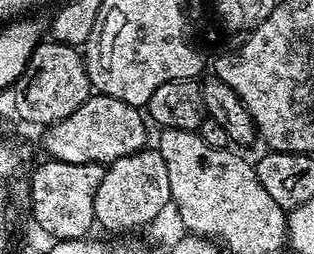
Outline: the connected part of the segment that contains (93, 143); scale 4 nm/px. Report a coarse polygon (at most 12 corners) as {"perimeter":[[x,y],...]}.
{"perimeter":[[91,94],[43,131],[51,160],[105,166],[147,147],[142,108]]}

